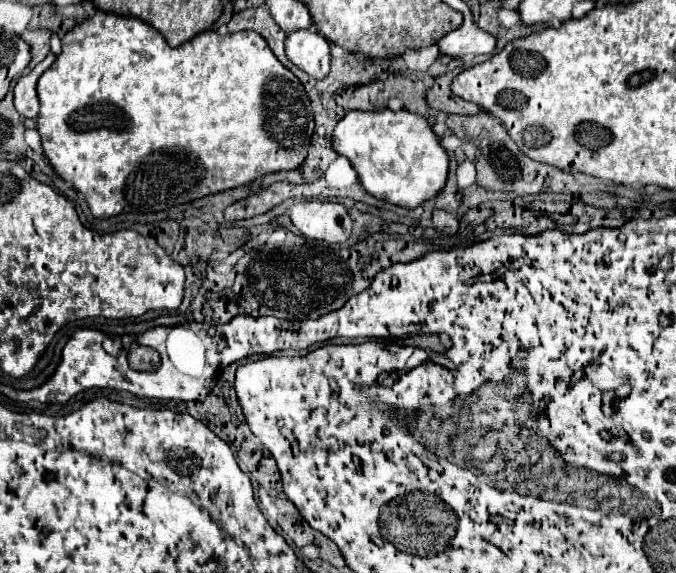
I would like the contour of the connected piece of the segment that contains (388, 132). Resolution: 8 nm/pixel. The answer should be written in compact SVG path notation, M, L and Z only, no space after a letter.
M406 109L400 111L350 111L336 129L332 147L338 155L350 159L364 189L382 201L414 209L440 195L448 179L448 153L434 135L430 123Z

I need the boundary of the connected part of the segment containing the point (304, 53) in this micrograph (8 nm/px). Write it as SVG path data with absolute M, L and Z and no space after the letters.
M300 29L286 39L288 59L314 79L330 73L330 43L316 31Z

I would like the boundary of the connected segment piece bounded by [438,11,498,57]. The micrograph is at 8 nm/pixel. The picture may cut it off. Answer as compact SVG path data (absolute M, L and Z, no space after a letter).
M464 13L464 23L442 37L438 41L438 47L442 53L452 55L452 57L466 57L466 55L482 55L482 53L494 53L498 41L490 33L482 31L474 21L472 13Z

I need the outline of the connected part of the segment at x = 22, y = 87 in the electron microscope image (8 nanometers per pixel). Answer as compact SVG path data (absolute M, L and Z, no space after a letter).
M50 53L42 63L38 63L30 73L22 75L14 87L14 107L22 117L28 119L36 119L38 117L38 109L40 109L40 101L36 97L36 83L40 79L40 75L54 63L54 55Z

